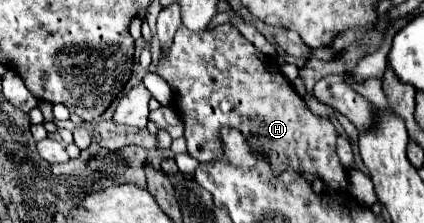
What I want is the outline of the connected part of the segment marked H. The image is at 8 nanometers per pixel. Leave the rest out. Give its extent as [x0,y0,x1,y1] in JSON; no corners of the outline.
[155,23,347,189]

